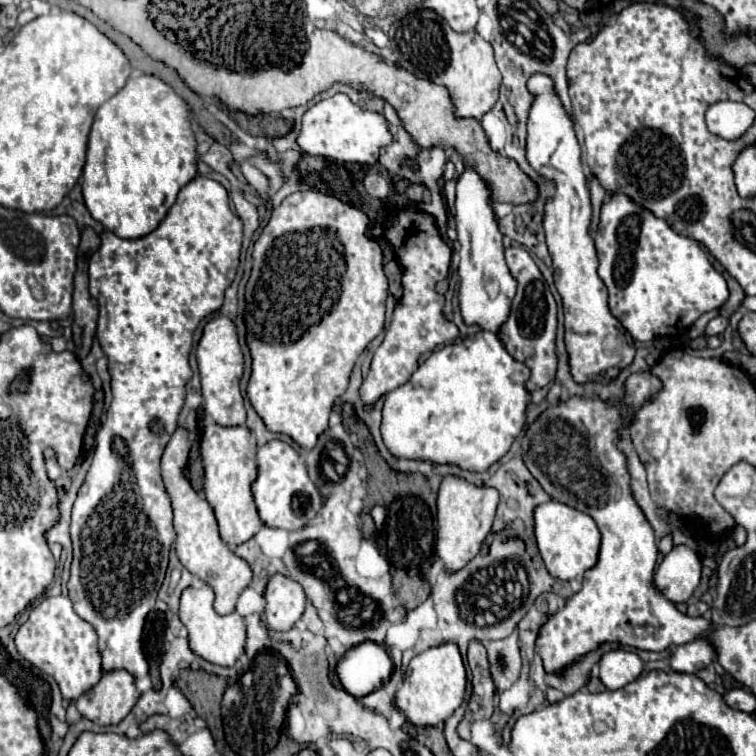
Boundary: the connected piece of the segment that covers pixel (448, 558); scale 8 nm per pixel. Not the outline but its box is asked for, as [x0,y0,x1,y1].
[435,477,499,573]

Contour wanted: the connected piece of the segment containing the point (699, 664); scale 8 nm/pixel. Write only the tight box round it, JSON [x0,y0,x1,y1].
[669,639,715,673]

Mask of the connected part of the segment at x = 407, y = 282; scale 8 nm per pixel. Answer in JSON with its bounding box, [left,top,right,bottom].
[359,209,459,411]

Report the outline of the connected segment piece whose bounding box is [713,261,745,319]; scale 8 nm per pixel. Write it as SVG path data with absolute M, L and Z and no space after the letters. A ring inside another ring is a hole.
M715 261L713 267L715 267L715 269L717 269L725 279L727 279L727 285L729 285L729 293L731 293L731 295L729 295L729 301L719 309L721 315L723 315L725 319L729 319L729 317L731 317L731 315L741 307L741 303L743 303L743 299L745 299L745 291L743 291L741 285L739 285L739 283L737 283L737 281L735 281L735 279L733 279L725 269L723 269L723 265L721 265L719 261Z

